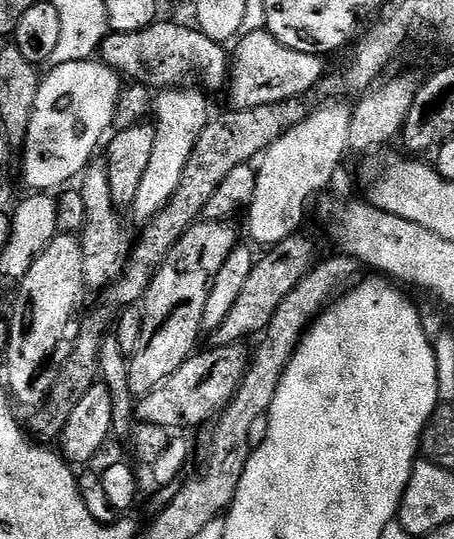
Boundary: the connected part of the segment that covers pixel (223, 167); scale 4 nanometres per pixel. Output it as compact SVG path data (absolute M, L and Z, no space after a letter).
M304 98L288 99L271 105L255 105L255 109L229 109L226 115L214 118L203 129L191 157L187 161L187 169L183 169L181 184L171 201L156 219L144 228L141 240L132 244L129 253L129 263L125 272L115 280L104 292L105 307L90 313L81 323L81 331L77 335L77 344L67 357L65 368L61 370L59 381L49 391L49 398L36 412L37 415L27 423L27 431L34 440L60 440L67 428L71 413L78 408L79 401L86 396L87 391L99 381L101 373L101 351L105 347L107 332L105 330L114 322L113 311L120 312L144 300L153 278L161 264L170 258L171 249L176 247L186 231L204 216L207 201L215 194L215 189L223 185L223 177L231 173L231 169L239 169L239 165L253 163L275 141L279 141L286 131L295 129L311 114L311 107L305 104Z

